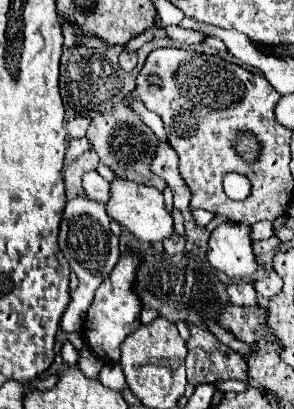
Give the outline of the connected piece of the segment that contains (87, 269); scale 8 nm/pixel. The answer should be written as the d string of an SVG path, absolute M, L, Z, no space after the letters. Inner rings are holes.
M74 198L66 204L62 222L60 222L60 234L58 234L58 246L62 254L66 256L70 268L80 280L80 286L72 292L72 300L60 320L60 330L64 332L74 332L84 326L84 314L88 306L92 304L96 288L108 278L116 262L120 260L120 250L118 250L118 236L110 232L110 216L106 214L104 204L88 198Z

